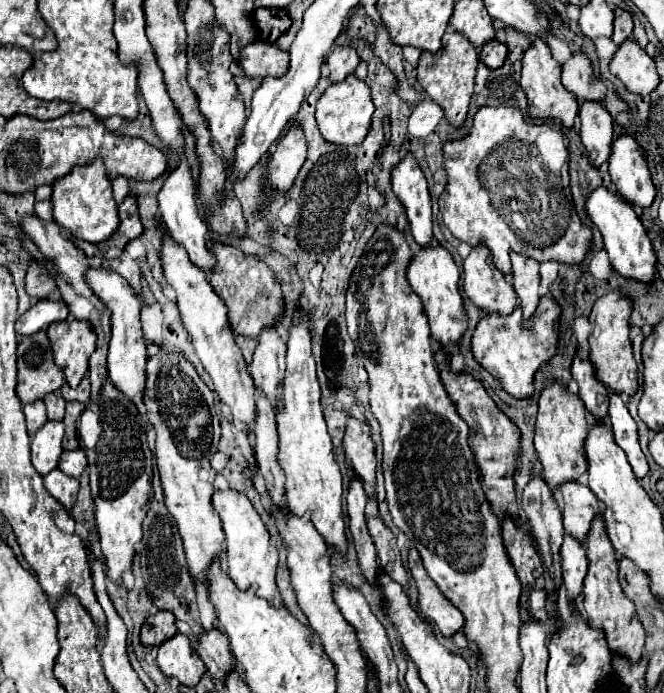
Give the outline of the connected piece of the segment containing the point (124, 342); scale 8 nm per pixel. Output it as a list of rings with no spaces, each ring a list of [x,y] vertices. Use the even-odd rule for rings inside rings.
[[[90,269],[86,275],[88,285],[94,289],[94,293],[106,303],[106,307],[112,311],[112,339],[108,349],[108,377],[112,385],[134,403],[134,397],[144,397],[146,389],[146,343],[140,329],[140,301],[126,279],[116,275],[114,271],[104,269]]]

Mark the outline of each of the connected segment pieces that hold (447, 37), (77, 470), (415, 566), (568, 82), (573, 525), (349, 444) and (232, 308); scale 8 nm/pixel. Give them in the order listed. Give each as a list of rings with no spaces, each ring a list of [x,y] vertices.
[[[447,31],[442,38],[442,49],[432,57],[432,53],[422,53],[418,61],[418,83],[426,91],[426,95],[436,101],[444,109],[444,117],[448,123],[460,127],[468,113],[468,103],[474,91],[474,73],[476,73],[478,55],[472,43],[464,39],[464,35],[456,31]]]
[[[82,449],[62,451],[58,467],[60,467],[66,475],[70,475],[70,477],[80,477],[82,469],[86,467],[86,455],[84,455],[84,451],[82,451]]]
[[[414,547],[410,549],[408,567],[418,587],[418,609],[444,637],[452,637],[456,631],[462,629],[464,615],[452,603],[448,603],[448,599],[444,599],[436,583],[428,579],[428,573],[424,571],[424,565],[420,563],[420,555]]]
[[[580,51],[562,65],[562,83],[580,101],[602,101],[606,93],[606,85],[594,75],[590,59]]]
[[[580,481],[564,483],[560,487],[560,491],[562,491],[562,499],[564,499],[564,507],[562,507],[564,529],[568,535],[572,535],[584,543],[584,539],[590,531],[592,517],[602,511],[600,499],[596,499],[592,489],[588,489]]]
[[[350,415],[344,435],[346,463],[362,479],[366,493],[376,493],[376,457],[374,443],[370,439],[370,427]]]
[[[214,241],[208,249],[212,249],[212,255],[216,257],[216,267],[212,269],[208,279],[228,307],[228,321],[232,329],[238,335],[248,335],[256,339],[262,327],[266,327],[268,323],[276,323],[276,319],[280,319],[280,315],[284,313],[280,285],[274,273],[268,269],[268,265],[262,259],[254,255],[244,255],[240,249],[232,245]]]

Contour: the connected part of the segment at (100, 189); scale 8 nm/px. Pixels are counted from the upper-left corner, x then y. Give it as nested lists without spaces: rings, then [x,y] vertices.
[[[94,159],[84,165],[76,165],[64,179],[58,179],[52,185],[52,209],[54,221],[72,231],[76,239],[82,241],[104,241],[118,227],[118,205],[112,197],[110,179],[104,171],[104,163]]]

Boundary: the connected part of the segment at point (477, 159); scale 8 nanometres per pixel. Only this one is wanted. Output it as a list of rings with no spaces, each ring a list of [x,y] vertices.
[[[480,107],[474,115],[472,129],[462,139],[452,139],[444,143],[444,169],[448,175],[446,189],[440,197],[440,211],[444,215],[444,225],[452,231],[452,235],[468,245],[486,245],[492,255],[496,267],[508,275],[510,259],[512,259],[512,285],[522,305],[524,317],[532,317],[536,303],[540,299],[538,285],[538,263],[542,261],[558,261],[558,263],[580,263],[586,255],[592,233],[584,227],[576,215],[570,181],[568,181],[568,139],[556,131],[550,137],[550,153],[548,155],[548,133],[554,131],[548,125],[530,125],[524,121],[520,109],[516,107]]]

